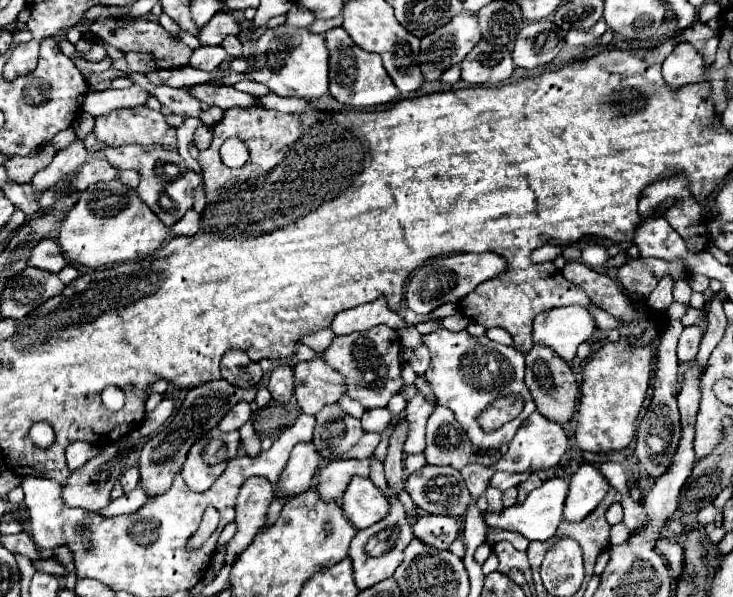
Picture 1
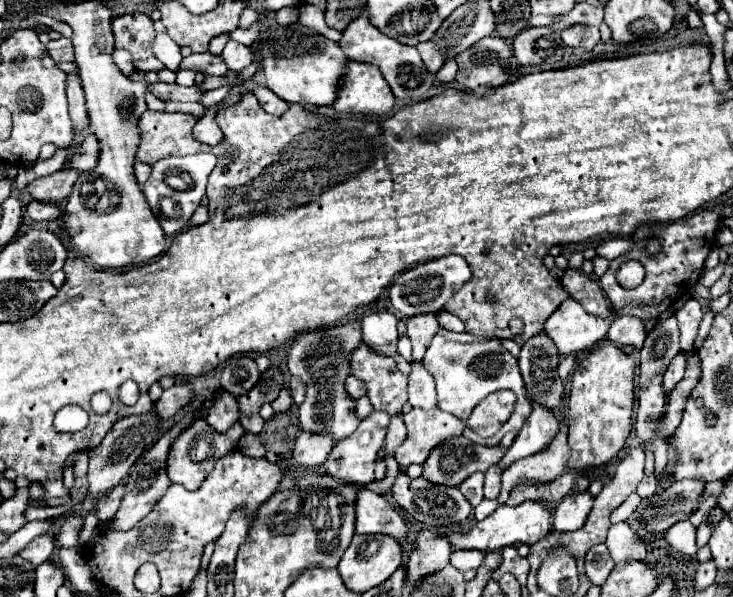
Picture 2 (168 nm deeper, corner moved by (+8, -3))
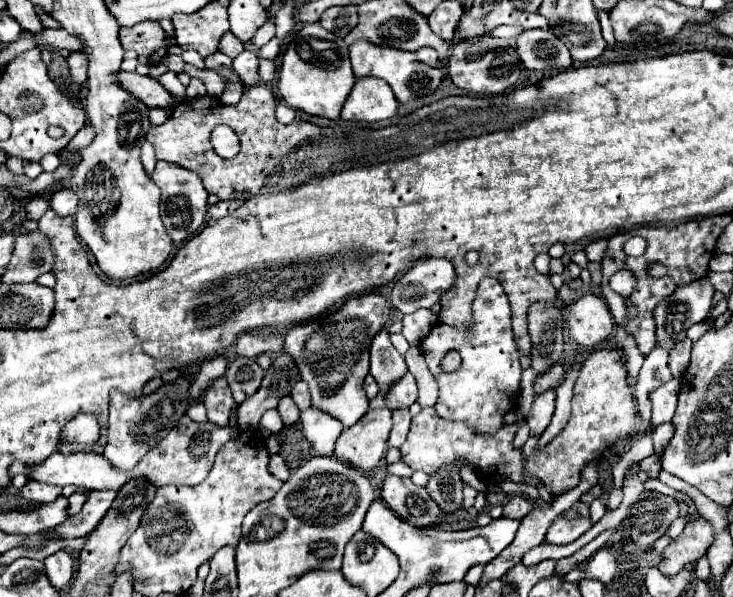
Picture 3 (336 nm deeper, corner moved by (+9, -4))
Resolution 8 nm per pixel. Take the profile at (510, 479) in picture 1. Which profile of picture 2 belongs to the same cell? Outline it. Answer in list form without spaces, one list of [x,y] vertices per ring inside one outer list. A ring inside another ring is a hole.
[[[561,422],[559,434],[551,442],[551,448],[539,452],[537,456],[523,458],[515,466],[509,466],[501,474],[501,491],[497,498],[505,504],[509,498],[509,490],[519,482],[551,482],[561,476],[567,468],[567,460],[571,458],[571,450],[567,446],[567,426]]]

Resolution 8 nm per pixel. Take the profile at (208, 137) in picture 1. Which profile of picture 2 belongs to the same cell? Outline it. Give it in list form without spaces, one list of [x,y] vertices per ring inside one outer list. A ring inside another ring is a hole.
[[[215,110],[207,112],[203,118],[197,120],[195,128],[193,128],[193,138],[203,142],[203,144],[209,144],[209,146],[215,146],[223,140],[223,132],[219,130],[219,126],[215,124]]]

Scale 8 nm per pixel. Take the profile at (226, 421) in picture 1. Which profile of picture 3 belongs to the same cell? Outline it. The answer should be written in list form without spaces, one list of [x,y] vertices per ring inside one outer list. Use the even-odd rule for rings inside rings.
[[[224,377],[214,379],[206,389],[204,389],[204,397],[202,397],[206,411],[208,411],[208,419],[216,425],[228,425],[230,419],[230,411],[234,407],[234,399],[230,393],[230,387],[226,383]]]

